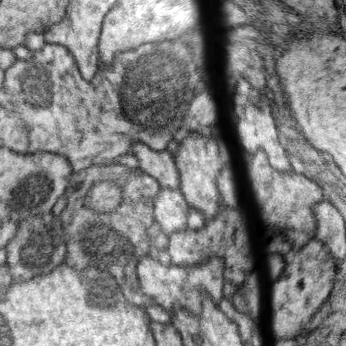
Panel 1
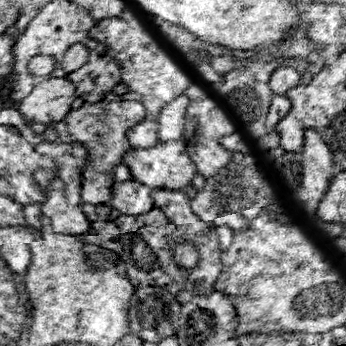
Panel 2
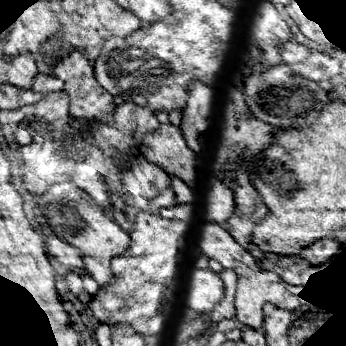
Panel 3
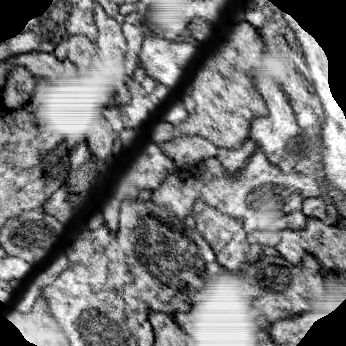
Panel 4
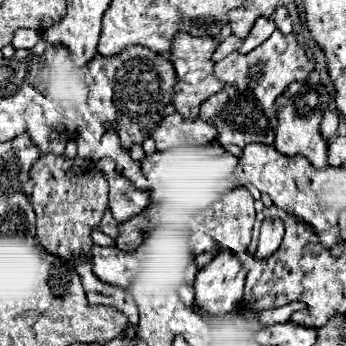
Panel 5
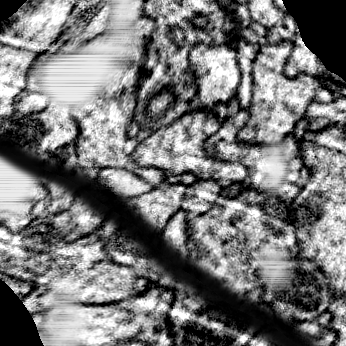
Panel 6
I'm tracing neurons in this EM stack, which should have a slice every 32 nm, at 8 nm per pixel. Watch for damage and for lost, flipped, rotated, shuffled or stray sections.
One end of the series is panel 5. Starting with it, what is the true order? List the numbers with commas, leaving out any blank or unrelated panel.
5, 3, 6, 4, 2, 1

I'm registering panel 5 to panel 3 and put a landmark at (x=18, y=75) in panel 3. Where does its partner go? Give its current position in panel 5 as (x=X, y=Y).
(x=247, y=22)

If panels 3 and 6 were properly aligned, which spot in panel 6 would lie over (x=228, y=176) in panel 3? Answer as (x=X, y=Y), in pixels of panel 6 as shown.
(x=272, y=199)

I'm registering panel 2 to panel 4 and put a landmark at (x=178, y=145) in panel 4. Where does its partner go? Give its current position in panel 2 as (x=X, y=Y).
(x=164, y=129)

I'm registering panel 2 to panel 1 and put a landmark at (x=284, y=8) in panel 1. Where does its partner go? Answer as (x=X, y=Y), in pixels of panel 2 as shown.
(x=308, y=41)

